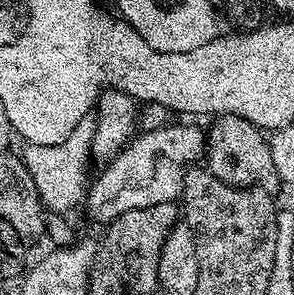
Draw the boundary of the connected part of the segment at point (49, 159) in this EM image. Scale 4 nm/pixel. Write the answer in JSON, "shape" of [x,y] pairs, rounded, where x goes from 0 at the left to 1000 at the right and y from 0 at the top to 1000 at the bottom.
{"shape":[[[293,397],[255,434],[245,461],[218,475],[218,488],[139,495],[136,488],[85,485],[68,508],[68,532],[88,553],[95,583],[143,671],[143,695],[177,719],[235,719],[252,695],[276,688],[299,647],[299,600],[293,603],[293,546],[310,546],[320,488],[316,397]]]}

